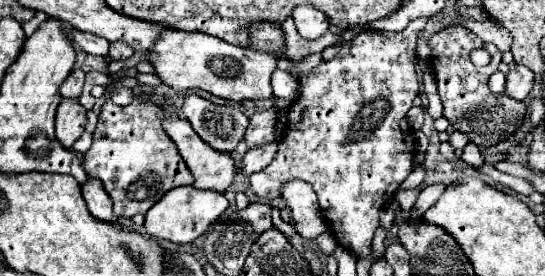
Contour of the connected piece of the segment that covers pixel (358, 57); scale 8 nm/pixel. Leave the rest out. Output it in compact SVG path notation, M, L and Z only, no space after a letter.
M414 20L404 32L362 32L348 44L342 44L332 60L320 62L310 72L304 72L300 76L300 96L288 110L288 126L278 142L274 160L262 172L250 176L252 192L266 200L282 198L282 186L292 178L308 182L318 196L322 216L330 224L338 244L360 258L370 254L370 242L378 228L382 206L412 172L416 138L406 122L406 112L412 108L412 100L420 90L420 80L414 70L416 32L424 28L426 22L428 20Z

